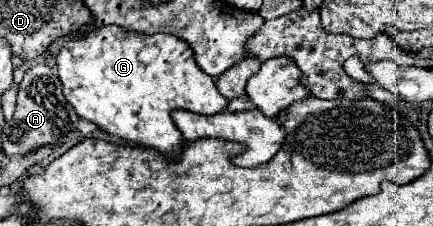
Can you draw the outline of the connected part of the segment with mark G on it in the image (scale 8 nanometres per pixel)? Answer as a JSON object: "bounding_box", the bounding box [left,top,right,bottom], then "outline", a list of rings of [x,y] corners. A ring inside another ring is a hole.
{"bounding_box":[57,27,227,157],"outline":[[[97,27],[77,41],[69,41],[57,55],[57,75],[63,83],[63,95],[73,105],[81,119],[95,123],[109,135],[121,137],[127,143],[139,147],[153,147],[169,157],[179,157],[183,151],[183,137],[175,127],[171,113],[175,109],[197,111],[201,115],[221,113],[227,107],[227,99],[217,91],[213,77],[201,71],[187,51],[187,43],[173,35],[141,35],[135,31],[121,31],[121,27]]]}

